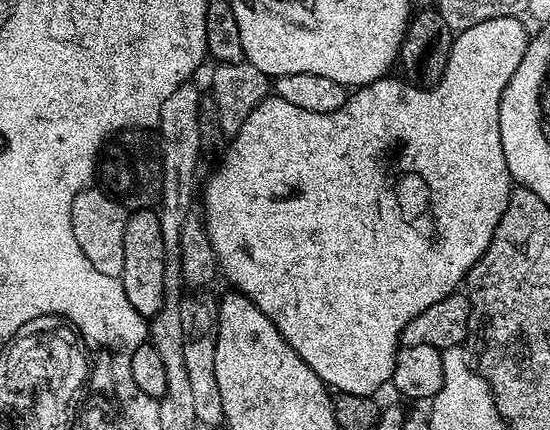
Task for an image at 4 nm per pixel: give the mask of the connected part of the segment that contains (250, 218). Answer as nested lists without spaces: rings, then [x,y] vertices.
[[[520,17],[486,19],[484,23],[477,23],[474,27],[470,27],[469,30],[457,32],[452,43],[452,49],[448,52],[448,62],[446,63],[444,74],[431,87],[421,87],[404,79],[395,81],[395,76],[392,75],[381,77],[380,80],[374,83],[359,86],[345,101],[344,105],[338,107],[338,111],[330,111],[329,113],[303,113],[301,109],[294,107],[294,103],[286,103],[286,99],[269,95],[248,116],[246,123],[242,123],[239,131],[229,140],[232,142],[229,143],[228,150],[225,151],[224,158],[220,161],[220,166],[209,175],[208,182],[204,185],[204,213],[202,212],[202,220],[208,232],[210,243],[216,252],[219,272],[222,274],[222,277],[225,277],[232,284],[229,286],[235,292],[246,295],[258,307],[258,311],[262,311],[262,315],[266,315],[270,319],[270,323],[274,323],[274,327],[278,327],[278,331],[284,336],[286,343],[290,343],[290,347],[294,347],[296,354],[324,380],[329,390],[336,393],[349,393],[350,395],[366,395],[367,397],[379,394],[379,389],[384,384],[387,386],[391,382],[396,352],[401,347],[400,336],[406,327],[406,323],[410,323],[410,319],[414,319],[414,315],[422,315],[422,311],[426,311],[426,307],[434,307],[434,303],[438,303],[438,299],[446,299],[452,293],[457,292],[465,284],[468,273],[474,267],[474,263],[478,263],[478,259],[484,254],[486,247],[490,247],[490,239],[506,211],[508,195],[514,188],[514,182],[508,176],[506,159],[502,155],[502,135],[500,134],[498,115],[500,114],[502,91],[506,87],[506,83],[510,83],[514,71],[518,71],[518,63],[522,63],[522,55],[526,55],[526,47],[530,40],[530,33],[524,30],[522,22],[524,21]]]

